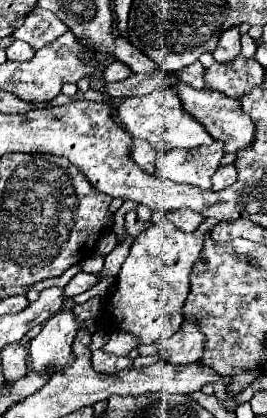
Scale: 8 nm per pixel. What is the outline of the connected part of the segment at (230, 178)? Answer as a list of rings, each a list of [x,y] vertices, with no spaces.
[[[222,166],[216,176],[214,176],[214,182],[212,182],[212,190],[222,190],[222,188],[228,188],[236,182],[236,168],[234,166]]]

